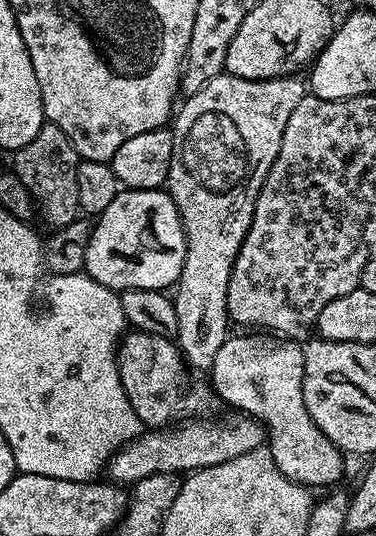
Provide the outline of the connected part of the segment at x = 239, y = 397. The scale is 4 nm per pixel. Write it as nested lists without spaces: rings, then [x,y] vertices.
[[[269,334],[260,335],[228,337],[214,357],[214,364],[209,371],[211,382],[216,392],[235,407],[236,411],[257,418],[263,423],[267,431],[267,449],[273,456],[277,468],[280,468],[285,476],[308,488],[333,484],[343,474],[345,456],[342,450],[321,432],[305,408],[303,346],[294,339]]]

